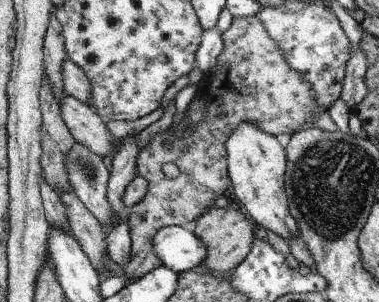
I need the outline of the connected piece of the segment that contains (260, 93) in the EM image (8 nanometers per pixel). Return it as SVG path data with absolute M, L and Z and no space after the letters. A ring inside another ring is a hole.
M257 16L233 17L231 25L222 32L224 47L219 54L215 66L210 73L206 74L203 82L199 85L198 94L204 99L206 109L204 118L198 125L188 127L185 118L179 122L177 128L171 131L171 126L164 132L157 133L149 140L149 144L138 151L136 160L137 174L143 175L148 182L148 189L141 202L134 204L126 213L125 221L130 226L132 240L132 253L130 261L121 267L121 273L131 277L131 281L143 277L158 266L162 265L161 259L154 253L153 237L158 230L173 225L184 225L186 222L195 220L197 216L203 214L209 206L218 205L225 201L230 193L232 180L228 175L228 156L226 154L226 142L231 133L244 122L248 122L259 130L265 131L271 136L281 136L281 134L293 134L312 122L316 115L325 112L319 106L311 83L307 82L302 74L288 65L286 56L281 50L278 42L271 38L266 26ZM171 142L173 146L167 150L164 144ZM166 162L173 162L180 170L175 179L168 179L163 175L161 167Z

